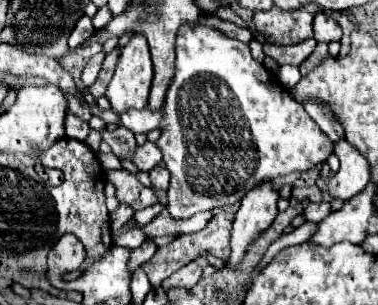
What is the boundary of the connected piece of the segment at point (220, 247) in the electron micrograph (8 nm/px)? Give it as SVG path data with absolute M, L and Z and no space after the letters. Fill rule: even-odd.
M218 212L214 214L214 218L208 222L208 226L200 232L194 232L194 234L184 234L184 236L178 236L172 244L168 246L162 246L156 250L156 254L150 258L150 262L144 266L146 274L148 274L148 280L152 284L152 288L160 288L162 282L174 274L176 270L180 270L182 266L186 266L188 262L192 262L194 258L198 256L204 256L204 254L212 254L212 256L218 256L218 258L228 258L228 242L230 242L230 230L232 230L232 220L234 216L232 214L224 214L224 212Z

